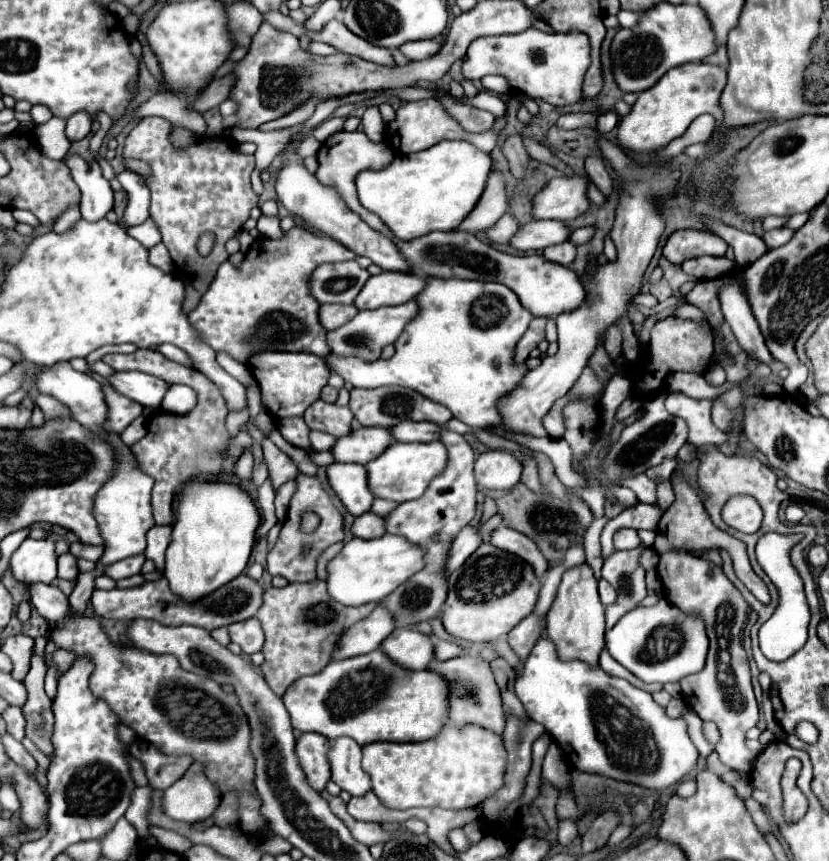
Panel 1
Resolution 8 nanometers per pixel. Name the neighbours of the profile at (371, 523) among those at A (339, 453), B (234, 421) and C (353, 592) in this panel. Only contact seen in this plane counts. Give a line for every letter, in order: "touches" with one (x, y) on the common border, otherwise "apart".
A: apart
B: apart
C: touches (368, 539)

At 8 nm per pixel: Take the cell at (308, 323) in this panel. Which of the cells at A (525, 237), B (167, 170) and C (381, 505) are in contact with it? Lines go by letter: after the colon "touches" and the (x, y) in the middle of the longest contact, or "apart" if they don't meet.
A: apart
B: touches (209, 286)
C: apart

